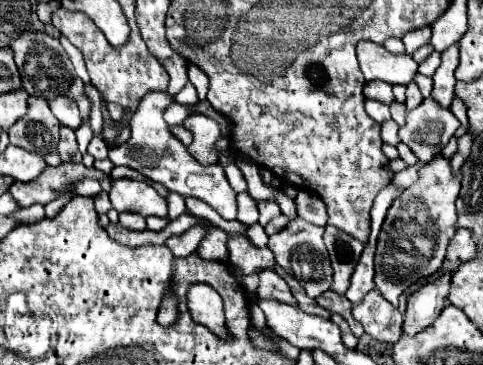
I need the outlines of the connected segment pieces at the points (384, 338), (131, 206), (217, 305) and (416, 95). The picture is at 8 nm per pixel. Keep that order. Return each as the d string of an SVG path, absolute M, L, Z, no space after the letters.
M376 291L368 293L358 305L352 305L352 315L380 343L396 343L402 335L402 313L388 305L388 301L382 301Z
M122 181L110 191L110 201L115 210L135 212L142 217L168 217L166 199L162 199L150 185L142 181Z
M196 283L192 289L188 289L188 313L196 317L198 323L206 325L210 331L214 331L220 337L228 337L226 325L224 325L224 311L222 311L222 299L220 295L204 285Z
M410 83L408 85L408 91L406 91L406 109L408 111L414 109L416 105L420 105L420 101L422 101L422 93L420 93L418 85L416 83Z

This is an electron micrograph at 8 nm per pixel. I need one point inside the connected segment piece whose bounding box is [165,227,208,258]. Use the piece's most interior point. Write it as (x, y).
(182, 245)

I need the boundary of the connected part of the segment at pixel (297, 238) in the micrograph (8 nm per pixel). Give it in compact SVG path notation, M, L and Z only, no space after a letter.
M300 217L292 219L282 231L270 237L268 247L274 253L274 259L280 267L284 267L300 285L306 289L308 297L318 297L320 293L328 291L332 285L332 265L326 253L323 240L324 227L316 227Z

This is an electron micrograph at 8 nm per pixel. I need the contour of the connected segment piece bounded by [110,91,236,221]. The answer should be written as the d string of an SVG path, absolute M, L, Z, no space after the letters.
M150 91L140 99L140 105L130 121L132 135L130 139L110 149L110 161L114 165L126 165L130 169L140 171L142 175L162 183L170 191L180 193L182 197L196 197L206 201L222 219L236 221L236 191L230 187L224 169L220 165L200 165L196 159L192 159L186 151L186 147L174 139L168 131L168 125L162 119L164 109L170 105L170 97L164 91Z

